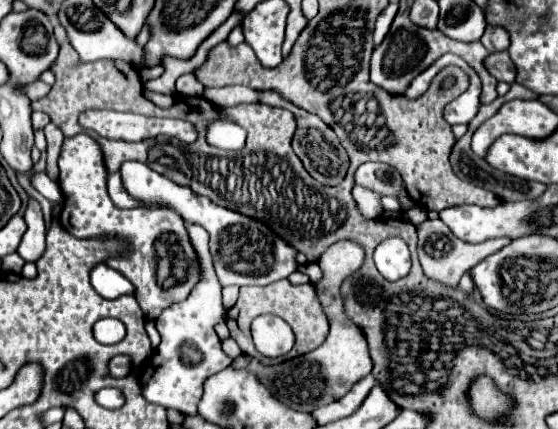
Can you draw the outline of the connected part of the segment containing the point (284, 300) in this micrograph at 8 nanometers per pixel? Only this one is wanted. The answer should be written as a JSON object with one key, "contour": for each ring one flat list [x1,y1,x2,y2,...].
{"contour":[[279,280,279,282,267,284,267,286,247,286,247,288,241,288,237,304,231,310,227,310,227,326,229,326,231,336,237,340,239,348,243,350,243,354,255,356,255,358,259,358,263,362,267,358,263,358,253,348,253,338,251,338,251,332,249,332,251,320,257,318,257,316,261,316,261,314,275,314,275,316,283,318,293,328,293,332,295,332,295,346,291,348,291,352,287,356,283,356,287,360,295,358,299,354,307,354,307,352,315,350,317,346,323,344,323,340,327,338,327,332,329,332,327,318,321,312,317,294,315,294,315,290,313,290,311,284,293,286,293,284,289,284,289,280]]}

